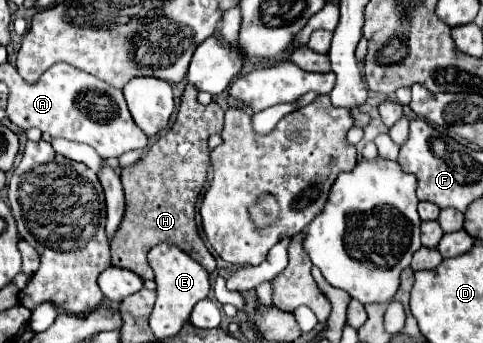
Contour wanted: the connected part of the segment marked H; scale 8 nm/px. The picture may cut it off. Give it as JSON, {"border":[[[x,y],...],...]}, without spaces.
{"border":[[[186,85],[184,95],[182,95],[182,107],[178,109],[178,119],[172,125],[172,129],[166,135],[162,135],[140,161],[136,161],[130,167],[124,167],[122,173],[120,173],[122,185],[124,185],[124,195],[126,195],[126,211],[124,211],[124,219],[122,219],[118,231],[110,239],[112,265],[134,271],[140,279],[154,279],[154,277],[150,277],[150,265],[146,261],[148,251],[152,247],[156,247],[158,243],[174,243],[182,251],[186,251],[192,259],[196,259],[208,273],[216,271],[216,259],[206,249],[204,241],[200,239],[195,213],[196,199],[198,199],[198,195],[200,195],[200,191],[206,183],[206,175],[208,175],[206,171],[208,171],[208,165],[210,165],[208,137],[222,131],[222,121],[224,121],[222,107],[214,101],[210,105],[200,105],[198,99],[196,99],[194,87]]]}

